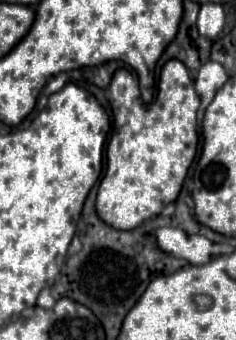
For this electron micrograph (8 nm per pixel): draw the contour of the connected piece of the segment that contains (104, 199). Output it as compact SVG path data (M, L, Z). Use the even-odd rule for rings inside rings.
M170 60L162 68L158 94L150 106L142 106L142 102L136 102L139 98L139 88L134 77L125 69L117 71L108 87L109 102L112 108L114 132L106 150L108 166L106 174L98 188L96 198L96 212L102 222L110 224L118 230L134 230L142 224L142 220L148 220L160 210L174 202L182 190L182 182L186 178L186 172L197 156L198 148L198 108L200 108L200 96L194 90L194 82L186 70L186 66L178 60Z

